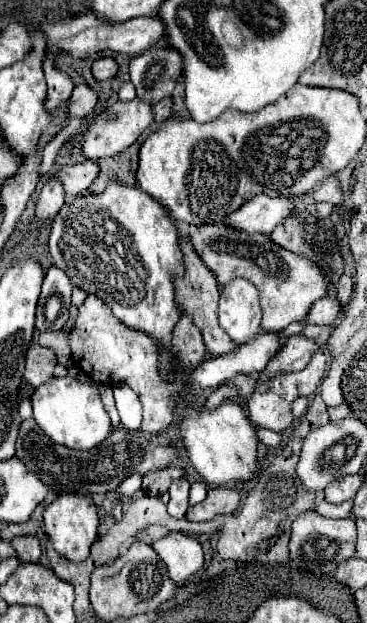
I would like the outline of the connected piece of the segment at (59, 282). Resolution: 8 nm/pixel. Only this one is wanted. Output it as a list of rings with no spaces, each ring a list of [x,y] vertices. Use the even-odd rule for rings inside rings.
[[[52,266],[46,272],[42,294],[38,300],[38,310],[36,310],[36,330],[38,332],[50,332],[48,322],[46,322],[48,306],[54,306],[54,332],[62,330],[62,326],[68,320],[68,312],[70,312],[70,294],[72,294],[70,280],[66,278],[62,270]]]

